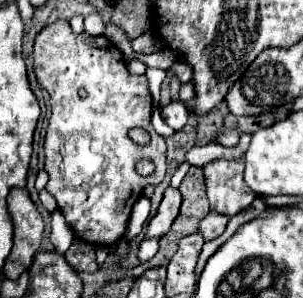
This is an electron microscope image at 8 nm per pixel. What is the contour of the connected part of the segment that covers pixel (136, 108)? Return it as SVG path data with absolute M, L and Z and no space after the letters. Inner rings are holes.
M57 20L37 34L33 58L35 58L37 80L51 96L49 100L51 120L49 120L49 128L45 136L45 170L49 172L49 182L45 190L57 200L57 208L65 214L69 226L75 230L75 236L79 240L89 242L93 246L113 246L121 240L121 236L127 230L135 194L139 198L147 184L157 186L159 182L163 182L167 174L165 140L151 126L151 102L153 100L151 100L151 92L147 86L147 78L133 76L127 70L123 54L109 38L89 36L85 32L75 36L71 32L69 22L65 20ZM81 88L87 90L85 98L79 96ZM135 126L145 128L151 134L151 142L147 146L139 146L127 136L127 132ZM141 158L153 160L155 164L153 176L143 178L137 174L135 166Z

